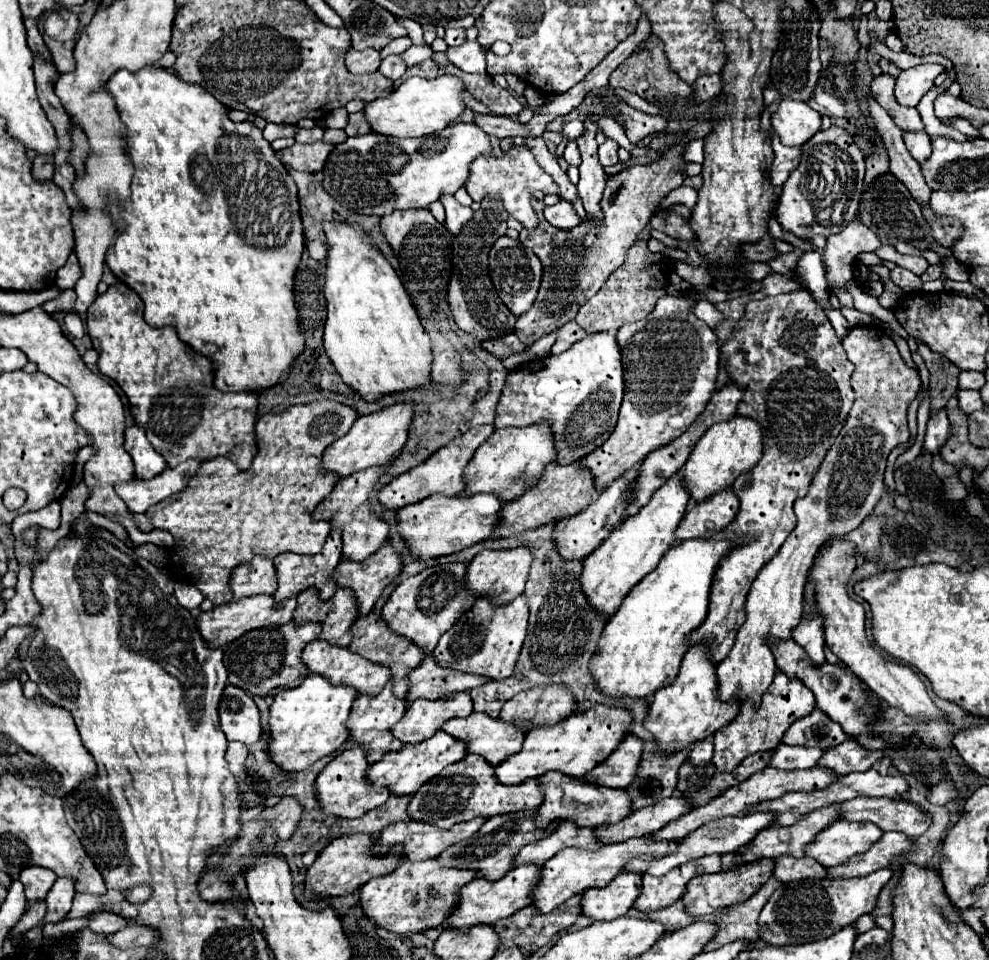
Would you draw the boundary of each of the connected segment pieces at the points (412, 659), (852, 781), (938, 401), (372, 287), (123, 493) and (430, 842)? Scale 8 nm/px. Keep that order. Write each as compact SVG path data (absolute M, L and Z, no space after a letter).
M373 611L369 615L365 615L365 617L359 617L353 623L351 631L353 631L353 641L349 645L351 651L357 651L359 655L363 655L363 657L367 657L367 659L371 659L375 663L383 663L383 665L391 667L391 673L393 673L391 681L395 683L395 695L407 697L407 693L409 693L409 671L419 667L421 661L427 657L427 653L419 645L411 643L407 637L395 633L387 625L387 621L377 617Z
M867 769L863 773L849 773L845 777L839 777L829 789L827 799L837 801L849 801L855 797L891 797L899 799L905 791L909 791L909 785L903 777L891 777L881 775L875 769Z
M919 341L917 351L921 353L929 373L931 373L931 383L929 383L929 399L931 399L931 413L937 409L943 409L949 397L957 391L957 375L959 369L953 363L947 363L943 355L931 351L927 343Z
M323 221L323 231L327 237L323 287L327 321L323 343L341 379L365 401L427 385L431 373L431 341L395 269L359 223Z
M187 459L173 469L165 469L159 477L151 481L133 479L131 483L117 483L115 491L127 503L131 513L145 513L159 501L185 491L189 481L195 477L199 465L201 463L197 459Z
M479 815L471 821L455 823L451 829L439 829L431 823L415 821L415 819L399 821L381 831L379 847L391 847L391 843L403 843L407 847L407 855L405 855L407 859L423 861L441 855L449 845L473 837L485 821L487 819Z

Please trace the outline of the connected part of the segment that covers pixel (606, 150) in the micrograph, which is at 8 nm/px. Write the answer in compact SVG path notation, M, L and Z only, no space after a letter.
M607 139L603 145L599 145L599 161L601 161L603 167L615 165L619 161L617 159L617 149L619 149L619 145L613 139Z

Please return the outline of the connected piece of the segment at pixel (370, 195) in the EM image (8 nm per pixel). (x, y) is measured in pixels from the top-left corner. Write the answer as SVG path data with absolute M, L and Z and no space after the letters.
M475 121L455 123L439 133L423 135L417 139L399 139L371 131L367 135L349 137L331 151L323 169L325 175L323 187L327 187L327 193L339 205L355 213L383 217L387 213L393 213L395 209L423 209L429 207L433 201L437 201L443 193L455 193L459 187L463 187L469 177L471 161L481 155L491 157L493 145L491 137Z

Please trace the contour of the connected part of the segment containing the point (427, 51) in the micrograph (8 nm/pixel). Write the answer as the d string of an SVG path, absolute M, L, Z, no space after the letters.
M413 45L409 47L405 53L403 53L403 61L407 63L407 67L413 67L413 65L419 65L423 63L425 59L429 59L433 55L431 51L431 45Z

